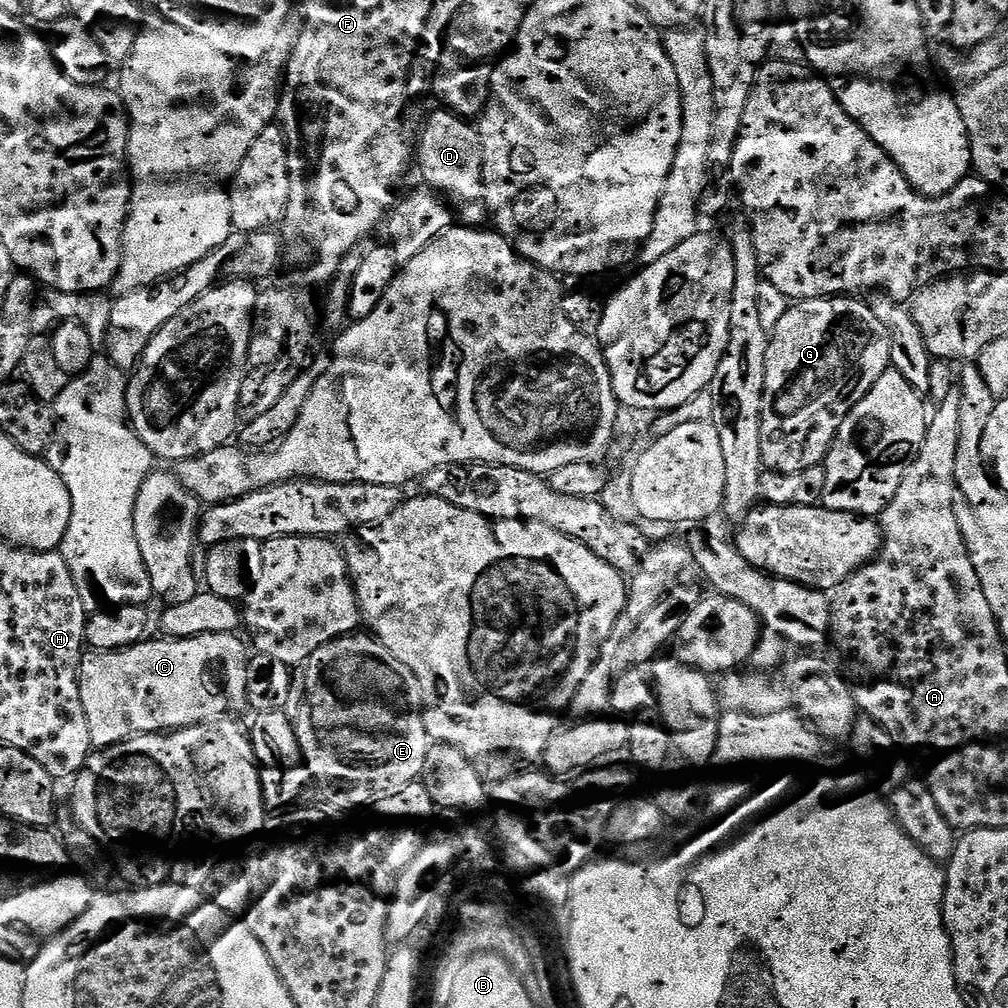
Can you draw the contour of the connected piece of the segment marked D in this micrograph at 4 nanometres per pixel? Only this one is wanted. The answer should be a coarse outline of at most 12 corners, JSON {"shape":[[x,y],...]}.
{"shape":[[455,112],[425,122],[423,183],[453,201],[484,195],[479,127]]}

